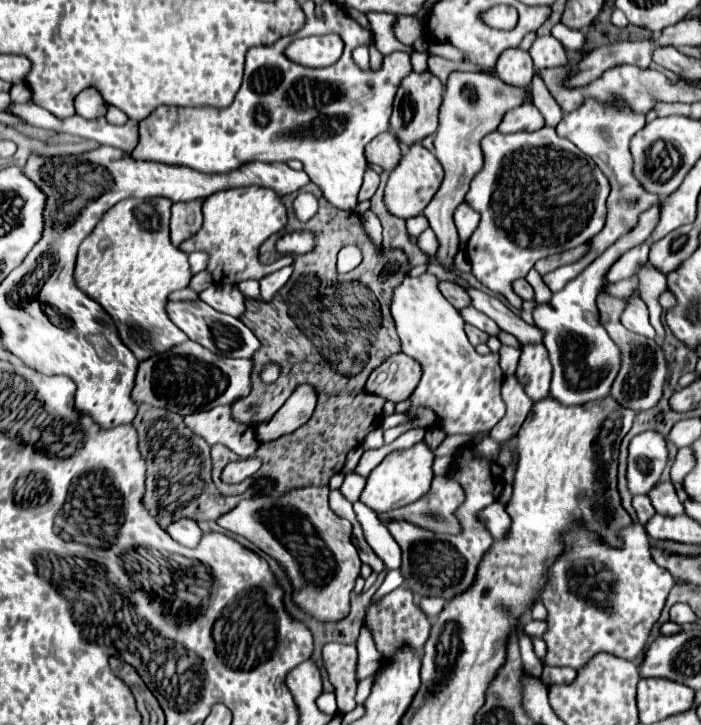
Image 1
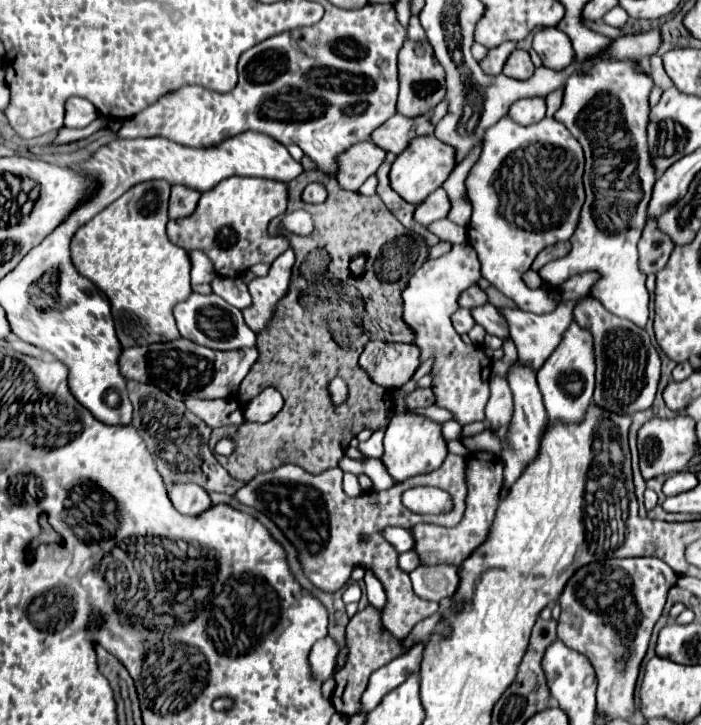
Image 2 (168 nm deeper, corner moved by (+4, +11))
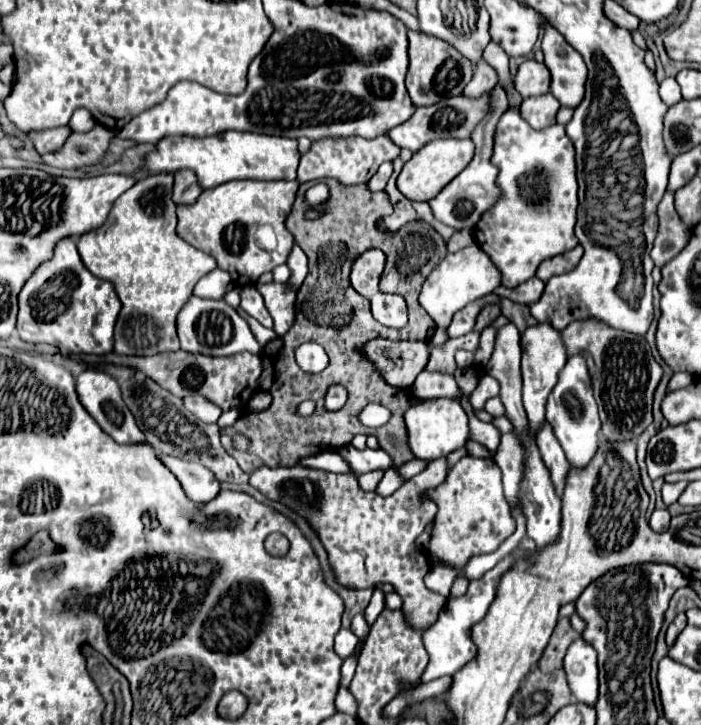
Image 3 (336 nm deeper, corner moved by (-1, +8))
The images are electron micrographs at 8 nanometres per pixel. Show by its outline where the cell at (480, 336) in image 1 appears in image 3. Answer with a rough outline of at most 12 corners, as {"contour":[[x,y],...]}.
{"contour":[[495,293],[465,305],[453,315],[449,337],[473,331],[485,305],[499,305]]}

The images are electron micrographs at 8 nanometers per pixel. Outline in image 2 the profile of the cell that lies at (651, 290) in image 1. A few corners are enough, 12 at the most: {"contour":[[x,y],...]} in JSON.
{"contour":[[646,222],[638,268],[646,276],[666,266],[672,240]]}

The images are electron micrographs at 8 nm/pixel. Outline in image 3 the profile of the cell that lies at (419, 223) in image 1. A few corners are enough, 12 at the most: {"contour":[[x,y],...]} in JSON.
{"contour":[[501,85],[493,111],[473,131],[475,157],[437,197],[435,217],[473,229],[501,197],[491,165],[493,131],[507,109]]}

